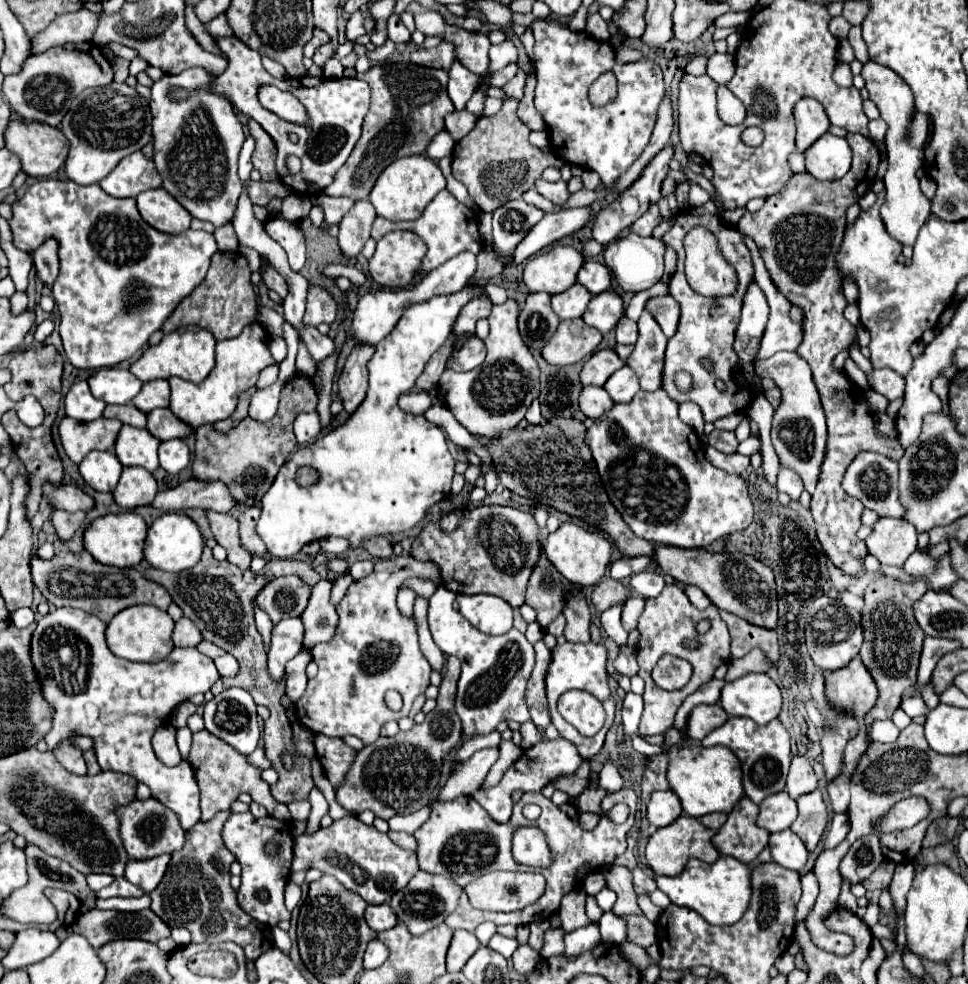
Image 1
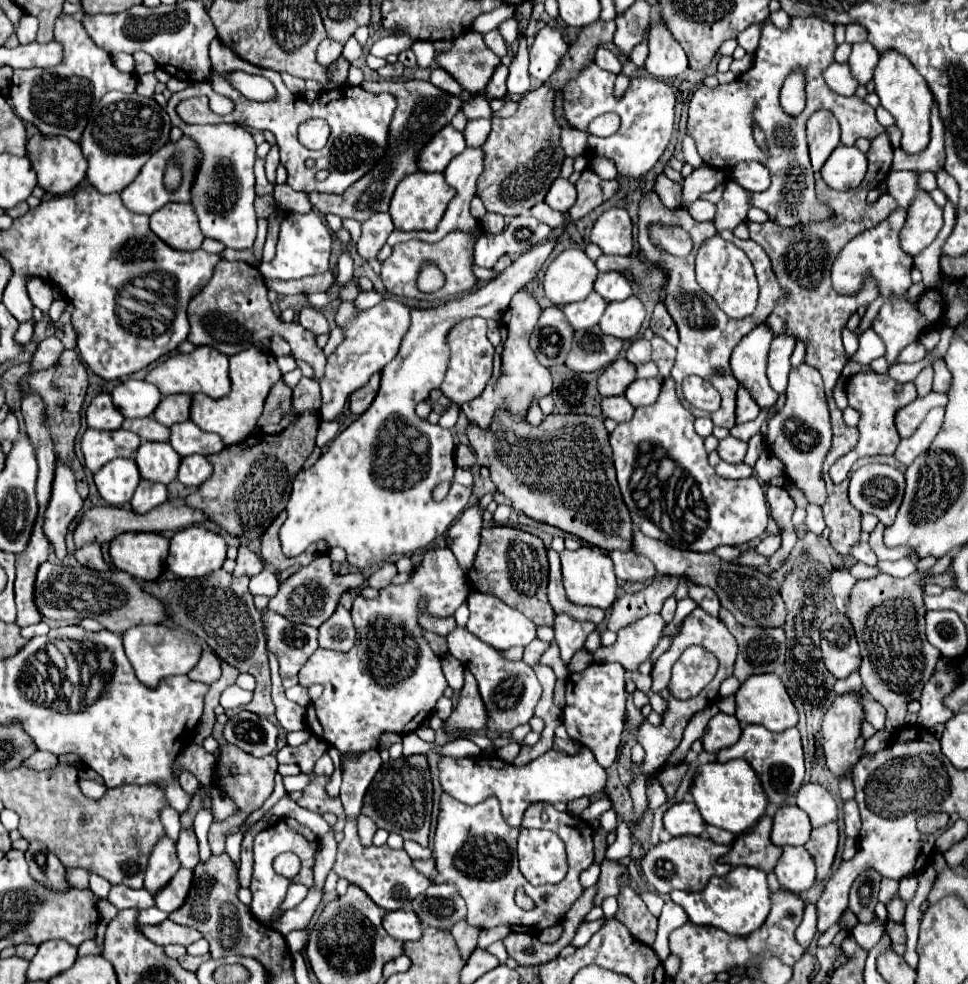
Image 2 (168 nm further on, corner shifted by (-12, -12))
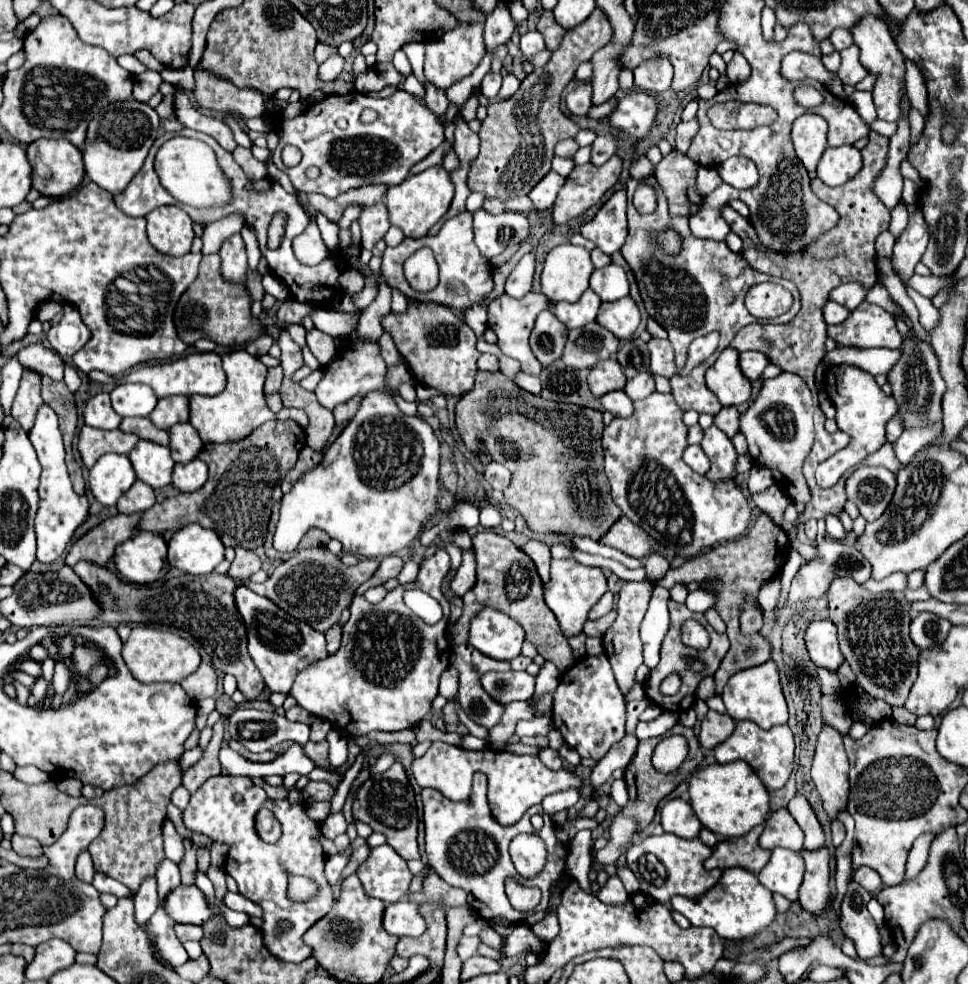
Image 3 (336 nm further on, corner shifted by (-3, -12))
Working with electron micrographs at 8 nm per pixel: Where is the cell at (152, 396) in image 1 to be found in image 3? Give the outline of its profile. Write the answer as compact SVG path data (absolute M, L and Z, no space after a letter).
M167 396L157 402L157 408L149 414L149 420L157 428L171 428L173 424L187 422L189 418L189 398L187 396Z

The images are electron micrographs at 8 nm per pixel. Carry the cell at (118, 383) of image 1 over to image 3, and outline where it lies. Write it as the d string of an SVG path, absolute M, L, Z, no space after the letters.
M119 384L111 390L111 404L119 416L149 416L157 396L145 384Z

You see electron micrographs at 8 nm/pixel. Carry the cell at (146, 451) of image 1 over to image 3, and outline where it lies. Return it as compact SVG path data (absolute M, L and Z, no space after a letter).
M139 440L137 446L129 452L129 460L135 468L139 480L147 482L153 488L163 488L171 482L171 470L175 466L167 446Z

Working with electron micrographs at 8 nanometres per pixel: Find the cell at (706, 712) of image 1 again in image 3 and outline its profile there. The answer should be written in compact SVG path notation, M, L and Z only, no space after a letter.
M709 710L707 716L703 718L701 724L701 734L699 734L699 742L703 748L713 750L717 744L721 744L723 740L727 740L735 730L735 720L731 720L727 714L719 714Z

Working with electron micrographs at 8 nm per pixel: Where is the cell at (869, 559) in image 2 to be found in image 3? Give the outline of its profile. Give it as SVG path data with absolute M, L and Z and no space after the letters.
M827 516L827 538L833 538L833 540L843 540L847 536L843 524L839 522L839 518L835 516Z

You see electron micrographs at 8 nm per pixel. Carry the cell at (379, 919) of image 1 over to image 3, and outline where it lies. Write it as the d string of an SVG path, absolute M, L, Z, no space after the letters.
M401 900L389 904L383 912L383 928L393 936L411 936L417 938L425 932L425 922L419 916L417 904L409 900Z

